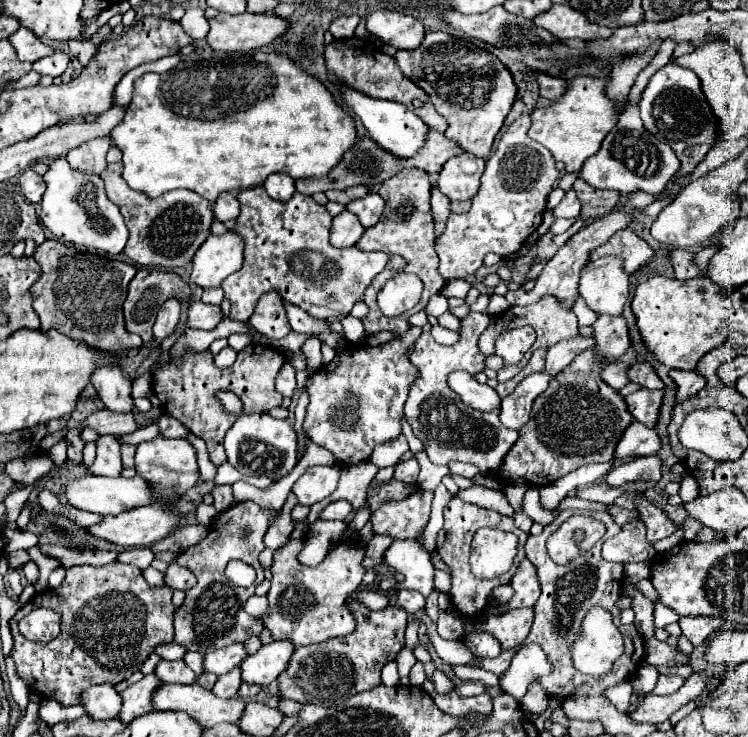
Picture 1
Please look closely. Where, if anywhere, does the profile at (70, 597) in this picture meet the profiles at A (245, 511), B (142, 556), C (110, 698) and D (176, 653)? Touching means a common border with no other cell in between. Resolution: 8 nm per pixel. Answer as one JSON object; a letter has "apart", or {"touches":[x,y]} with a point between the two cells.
{"A":{"touches":[172,625]},"B":{"touches":[130,564]},"C":{"touches":[92,686]},"D":{"touches":[160,643]}}

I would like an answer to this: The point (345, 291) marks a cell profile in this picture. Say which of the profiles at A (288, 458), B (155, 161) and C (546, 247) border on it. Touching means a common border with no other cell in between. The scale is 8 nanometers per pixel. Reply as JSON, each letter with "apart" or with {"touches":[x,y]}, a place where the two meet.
{"A":"apart","B":{"touches":[249,187]},"C":"apart"}

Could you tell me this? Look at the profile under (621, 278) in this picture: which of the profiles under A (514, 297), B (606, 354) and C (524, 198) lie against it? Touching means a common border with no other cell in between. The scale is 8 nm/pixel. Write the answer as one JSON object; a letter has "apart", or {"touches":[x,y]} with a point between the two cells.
{"A":{"touches":[579,278]},"B":{"touches":[610,314]},"C":"apart"}

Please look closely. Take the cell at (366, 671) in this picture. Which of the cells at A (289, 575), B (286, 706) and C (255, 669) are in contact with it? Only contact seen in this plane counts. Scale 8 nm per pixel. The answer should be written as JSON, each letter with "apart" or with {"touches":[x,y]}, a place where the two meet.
{"A":{"touches":[337,636]},"B":{"touches":[292,699]},"C":{"touches":[287,663]}}

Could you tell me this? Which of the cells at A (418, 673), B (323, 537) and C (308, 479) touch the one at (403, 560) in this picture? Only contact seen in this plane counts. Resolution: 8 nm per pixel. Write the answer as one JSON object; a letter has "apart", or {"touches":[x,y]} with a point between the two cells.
{"A":"apart","B":"apart","C":"apart"}

